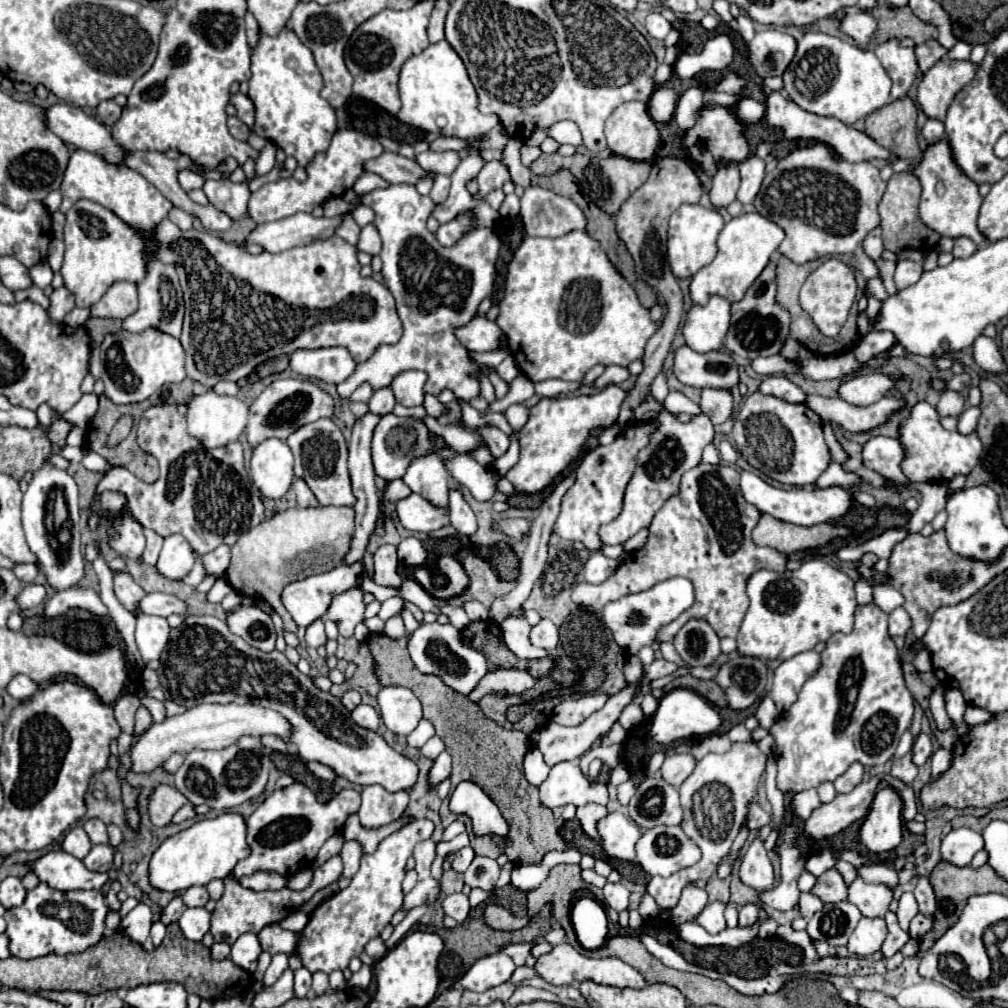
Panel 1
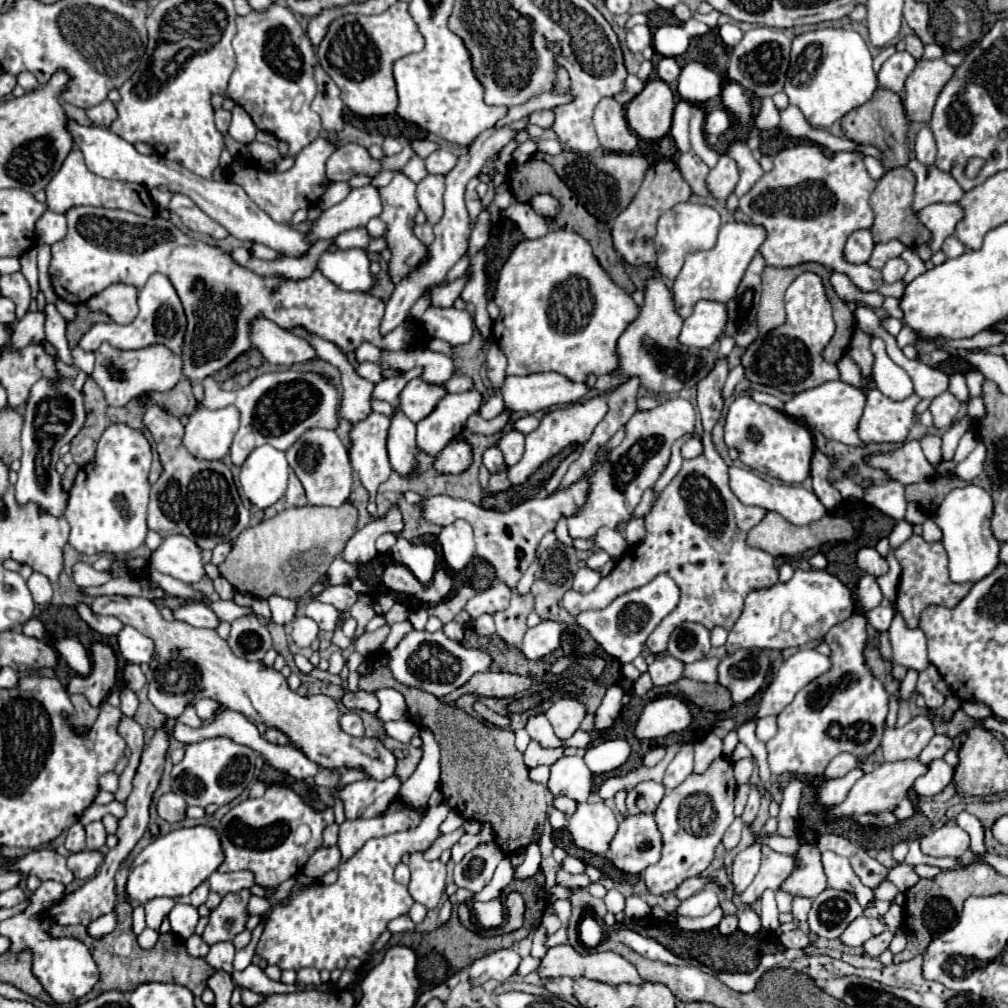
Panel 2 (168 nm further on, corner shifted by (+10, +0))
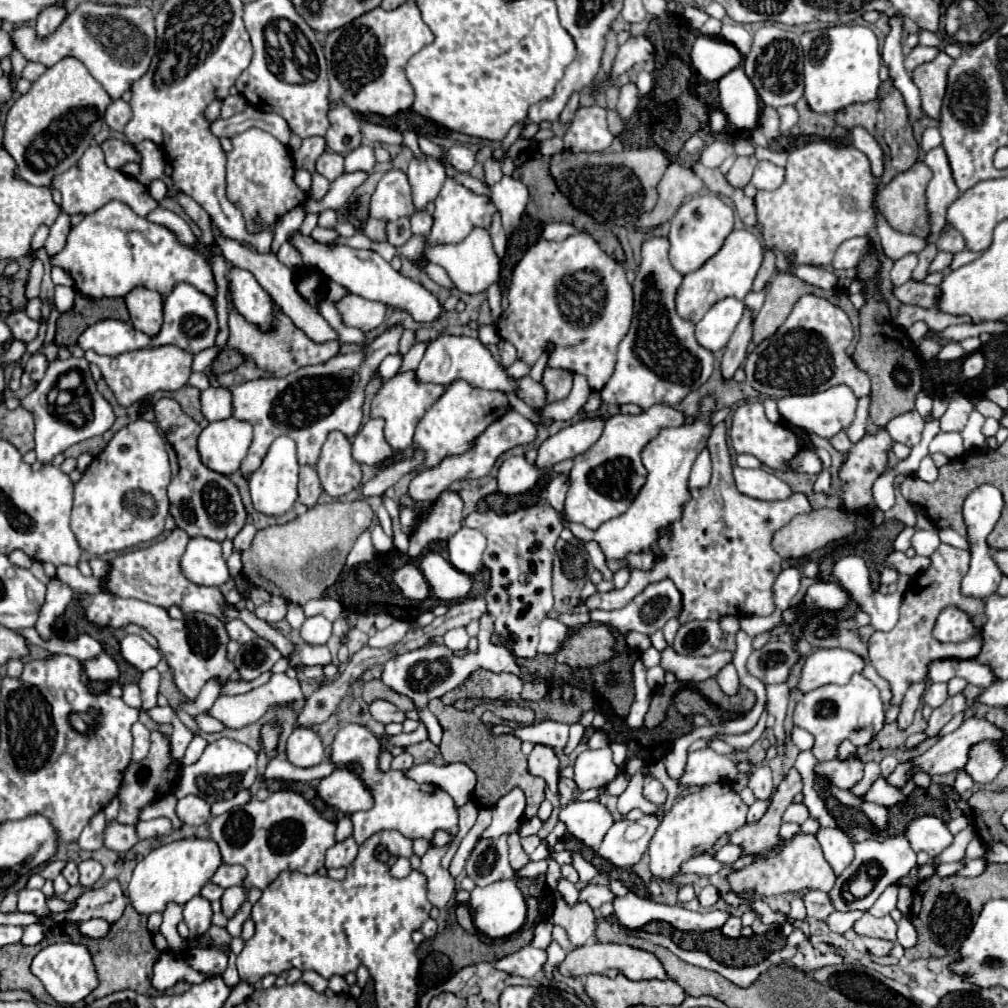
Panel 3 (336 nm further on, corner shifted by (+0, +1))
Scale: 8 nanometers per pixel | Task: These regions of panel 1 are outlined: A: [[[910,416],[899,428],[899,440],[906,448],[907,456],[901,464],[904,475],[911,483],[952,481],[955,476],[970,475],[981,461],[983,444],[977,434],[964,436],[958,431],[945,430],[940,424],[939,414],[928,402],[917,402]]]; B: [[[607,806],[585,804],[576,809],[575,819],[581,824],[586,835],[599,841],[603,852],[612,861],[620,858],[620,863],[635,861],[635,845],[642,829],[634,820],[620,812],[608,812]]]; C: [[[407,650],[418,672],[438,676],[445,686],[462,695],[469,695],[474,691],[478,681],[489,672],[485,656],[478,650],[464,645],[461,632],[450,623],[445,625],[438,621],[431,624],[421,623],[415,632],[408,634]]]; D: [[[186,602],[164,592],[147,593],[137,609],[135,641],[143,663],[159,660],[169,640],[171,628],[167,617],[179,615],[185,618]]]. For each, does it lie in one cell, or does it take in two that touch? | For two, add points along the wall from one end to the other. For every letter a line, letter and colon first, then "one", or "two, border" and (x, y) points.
A: one
B: two, border (609, 813), (596, 823), (599, 840)
C: one
D: two, border (137, 615), (154, 614), (166, 618)

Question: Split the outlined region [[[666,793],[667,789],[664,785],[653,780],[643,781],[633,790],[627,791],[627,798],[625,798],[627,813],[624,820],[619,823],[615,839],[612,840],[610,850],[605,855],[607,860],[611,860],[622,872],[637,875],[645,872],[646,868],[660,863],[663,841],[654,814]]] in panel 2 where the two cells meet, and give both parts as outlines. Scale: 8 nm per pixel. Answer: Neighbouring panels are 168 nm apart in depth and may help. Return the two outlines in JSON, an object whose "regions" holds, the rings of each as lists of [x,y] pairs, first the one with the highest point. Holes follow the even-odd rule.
{"regions":[[[[653,780],[643,781],[636,785],[633,790],[627,791],[625,809],[627,815],[655,814],[658,805],[667,793],[662,783]]],[[[653,814],[625,815],[605,857],[622,872],[641,874],[660,863],[662,834]]]]}

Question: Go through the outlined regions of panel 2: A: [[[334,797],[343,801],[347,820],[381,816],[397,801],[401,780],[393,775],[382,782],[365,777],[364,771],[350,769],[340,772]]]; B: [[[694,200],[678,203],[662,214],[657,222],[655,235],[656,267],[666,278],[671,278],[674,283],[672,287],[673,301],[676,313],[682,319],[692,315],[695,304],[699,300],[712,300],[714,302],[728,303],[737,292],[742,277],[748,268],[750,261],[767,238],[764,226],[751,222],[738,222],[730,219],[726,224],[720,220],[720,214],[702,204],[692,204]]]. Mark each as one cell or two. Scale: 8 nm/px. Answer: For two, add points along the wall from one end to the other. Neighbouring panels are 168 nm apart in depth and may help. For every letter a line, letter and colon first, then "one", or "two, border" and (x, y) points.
A: two, border (365, 778), (360, 778), (348, 783), (341, 789), (336, 789)
B: two, border (722, 221), (713, 246), (707, 250), (696, 251), (689, 255), (684, 260), (674, 280)

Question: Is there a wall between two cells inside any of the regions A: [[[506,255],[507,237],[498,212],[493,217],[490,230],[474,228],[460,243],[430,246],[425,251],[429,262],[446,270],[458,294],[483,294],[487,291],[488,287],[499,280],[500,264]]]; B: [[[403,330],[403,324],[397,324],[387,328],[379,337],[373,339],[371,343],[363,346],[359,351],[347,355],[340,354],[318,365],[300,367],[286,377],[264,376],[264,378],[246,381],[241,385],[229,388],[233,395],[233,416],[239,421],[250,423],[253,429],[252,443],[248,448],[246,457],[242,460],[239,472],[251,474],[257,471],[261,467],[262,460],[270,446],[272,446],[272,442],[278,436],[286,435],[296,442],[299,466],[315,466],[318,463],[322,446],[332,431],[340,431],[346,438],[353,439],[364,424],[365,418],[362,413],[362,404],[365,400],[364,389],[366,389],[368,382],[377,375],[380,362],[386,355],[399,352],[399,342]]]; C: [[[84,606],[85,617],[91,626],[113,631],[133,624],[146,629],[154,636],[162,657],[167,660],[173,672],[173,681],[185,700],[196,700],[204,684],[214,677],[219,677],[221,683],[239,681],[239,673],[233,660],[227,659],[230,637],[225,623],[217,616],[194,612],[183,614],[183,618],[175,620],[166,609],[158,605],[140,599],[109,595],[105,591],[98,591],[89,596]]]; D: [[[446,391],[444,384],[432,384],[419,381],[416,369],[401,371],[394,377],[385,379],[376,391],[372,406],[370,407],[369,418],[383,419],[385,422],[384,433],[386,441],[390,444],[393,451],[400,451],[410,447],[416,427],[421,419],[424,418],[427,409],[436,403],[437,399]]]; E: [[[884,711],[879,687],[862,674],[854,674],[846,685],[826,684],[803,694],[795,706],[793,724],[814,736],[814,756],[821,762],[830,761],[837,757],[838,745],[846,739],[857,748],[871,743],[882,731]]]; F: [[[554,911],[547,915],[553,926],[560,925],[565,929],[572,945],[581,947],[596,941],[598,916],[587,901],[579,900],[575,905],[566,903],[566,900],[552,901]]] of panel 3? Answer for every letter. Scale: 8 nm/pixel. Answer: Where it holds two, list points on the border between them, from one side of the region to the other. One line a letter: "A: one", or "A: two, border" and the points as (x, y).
A: two, border (489, 230), (488, 233), (493, 251), (500, 262)
B: one
C: one
D: one
E: one
F: one

